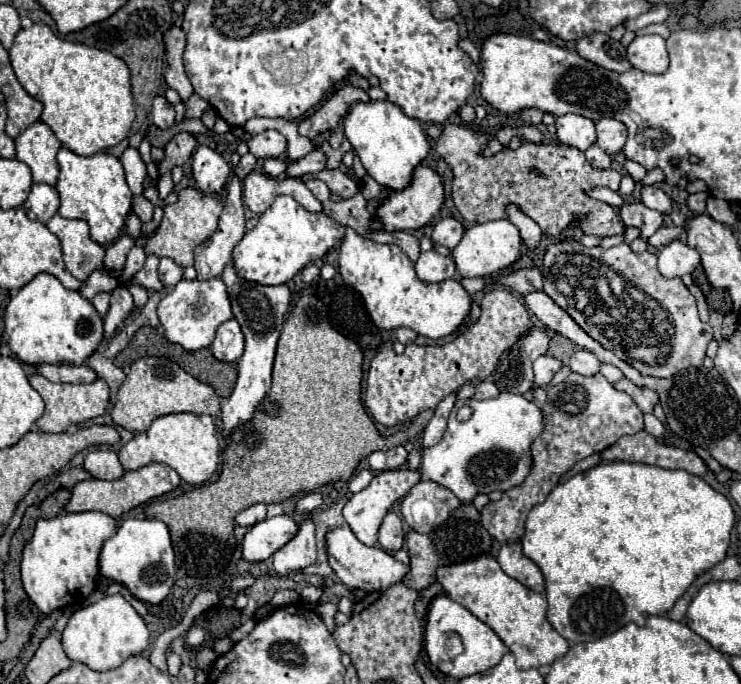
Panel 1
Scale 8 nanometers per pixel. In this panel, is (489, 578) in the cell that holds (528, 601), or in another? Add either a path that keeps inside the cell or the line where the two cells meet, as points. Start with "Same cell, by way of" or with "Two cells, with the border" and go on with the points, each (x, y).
Same cell, by way of (517, 593)

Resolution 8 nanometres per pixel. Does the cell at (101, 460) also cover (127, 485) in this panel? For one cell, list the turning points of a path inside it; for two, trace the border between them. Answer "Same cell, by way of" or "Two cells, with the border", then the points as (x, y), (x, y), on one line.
Two cells, with the border (92, 478), (112, 481), (115, 479), (119, 479), (119, 477), (122, 477), (124, 470)

